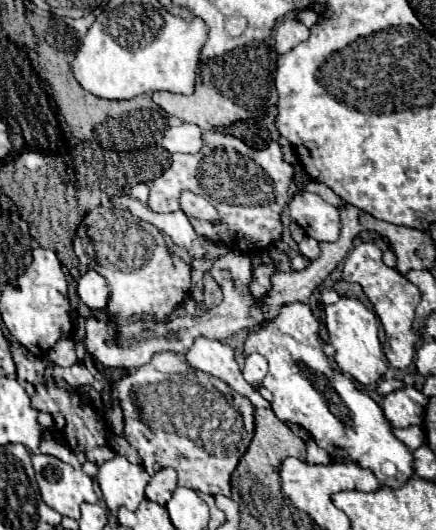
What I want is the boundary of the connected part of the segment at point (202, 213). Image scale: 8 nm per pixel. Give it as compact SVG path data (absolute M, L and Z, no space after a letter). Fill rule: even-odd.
M185 191L181 195L181 209L191 215L191 217L197 217L197 219L207 219L207 221L213 221L217 217L217 211L215 207L203 199L201 195L195 195L191 191Z

